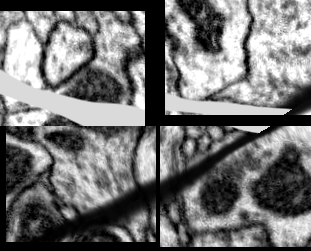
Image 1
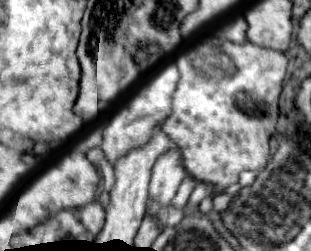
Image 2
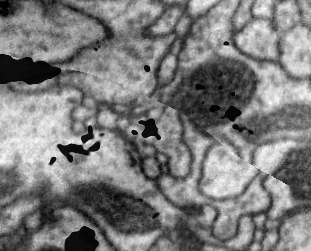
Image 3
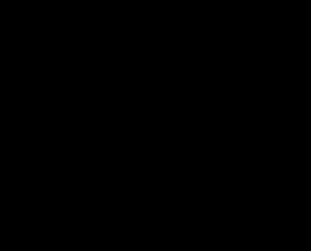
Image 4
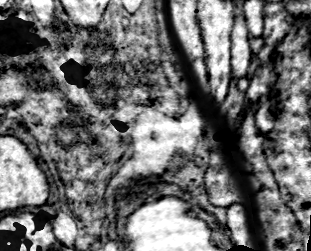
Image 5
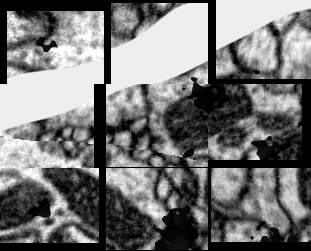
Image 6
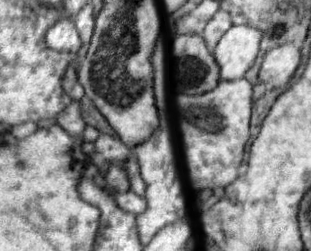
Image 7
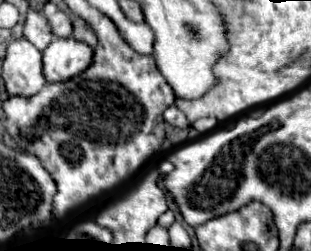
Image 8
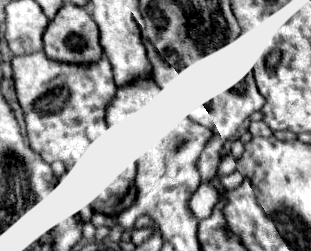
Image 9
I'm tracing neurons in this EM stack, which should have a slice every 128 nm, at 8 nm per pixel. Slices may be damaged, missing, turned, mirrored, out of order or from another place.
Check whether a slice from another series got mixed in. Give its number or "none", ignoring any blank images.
5

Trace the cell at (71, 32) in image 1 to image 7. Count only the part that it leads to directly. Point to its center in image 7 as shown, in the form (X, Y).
(188, 68)

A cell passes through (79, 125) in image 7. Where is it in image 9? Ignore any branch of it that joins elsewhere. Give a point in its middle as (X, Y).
(257, 128)

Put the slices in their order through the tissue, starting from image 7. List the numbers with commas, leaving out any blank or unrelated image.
7, 9, 2, 1, 8, 6, 3

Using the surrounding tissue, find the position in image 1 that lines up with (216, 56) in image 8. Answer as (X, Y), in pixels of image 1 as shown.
(228, 33)

